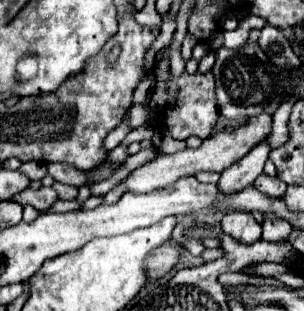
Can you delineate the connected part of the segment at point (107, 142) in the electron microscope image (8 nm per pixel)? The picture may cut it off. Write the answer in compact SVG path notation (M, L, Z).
M124 118L122 124L120 124L118 128L114 128L114 130L104 138L104 148L106 148L106 150L116 148L116 146L120 144L120 140L122 140L128 132L130 132L130 128L128 128L128 118Z

